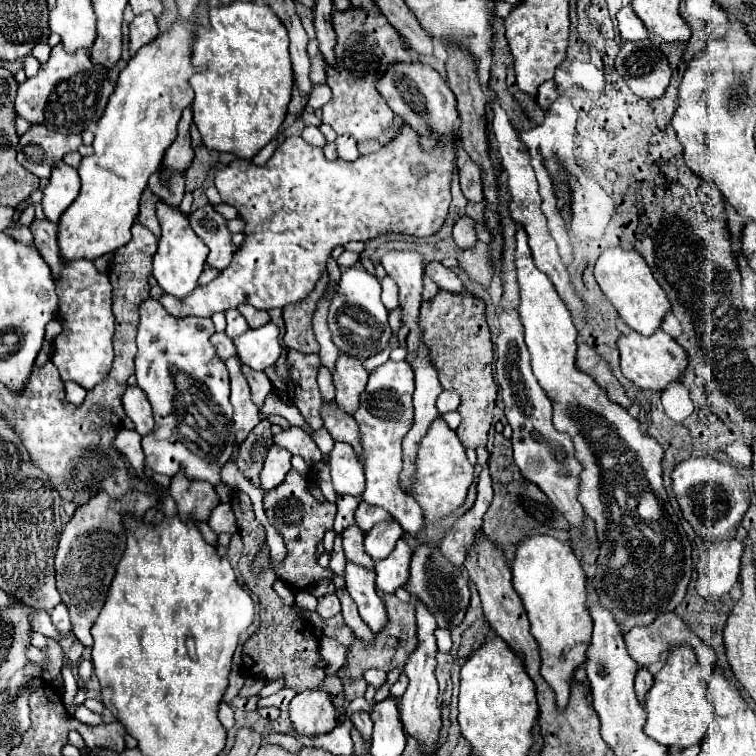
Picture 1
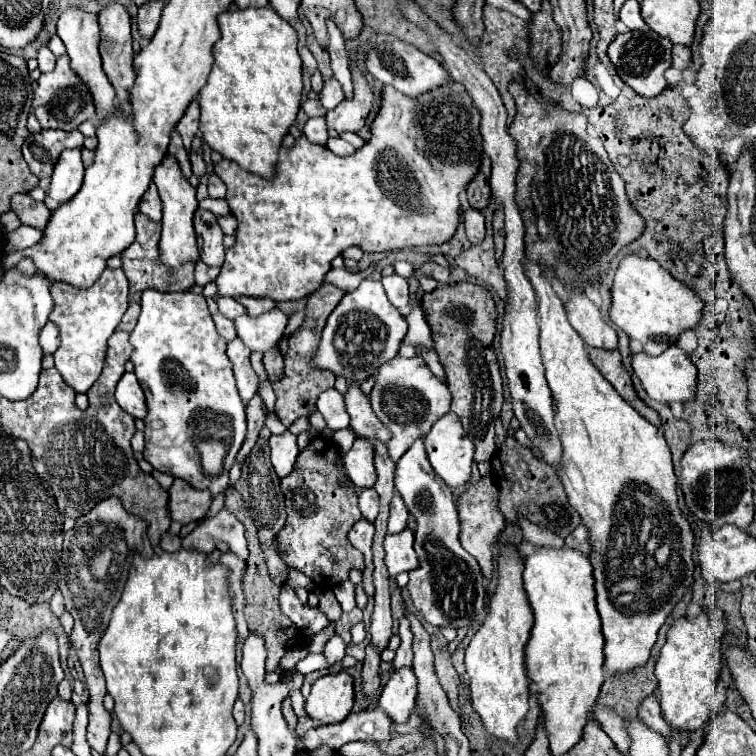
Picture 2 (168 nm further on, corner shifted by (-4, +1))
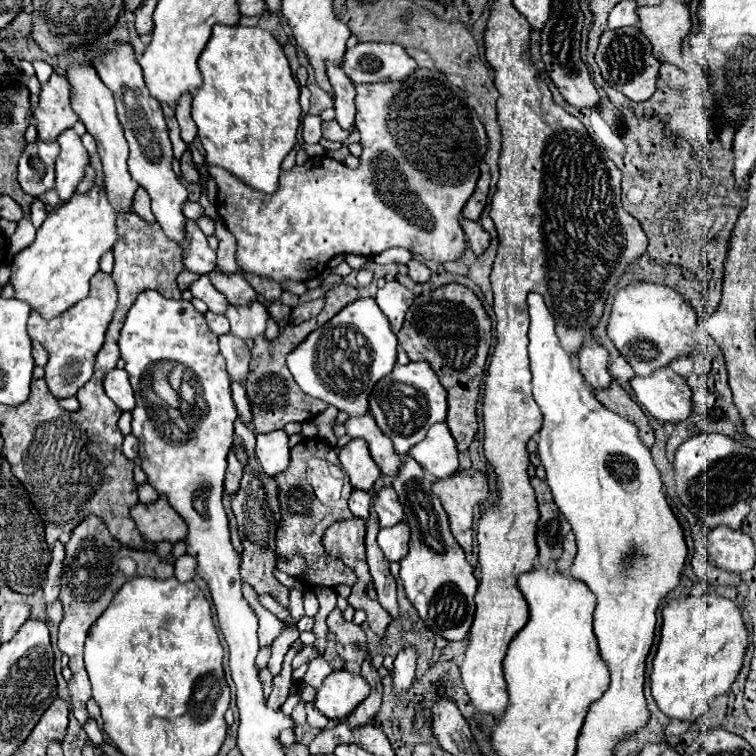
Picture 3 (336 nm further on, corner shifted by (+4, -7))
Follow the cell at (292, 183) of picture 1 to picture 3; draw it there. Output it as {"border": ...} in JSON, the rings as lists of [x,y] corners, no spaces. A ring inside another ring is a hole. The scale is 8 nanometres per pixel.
{"border":[[[419,68],[415,70],[407,80],[403,82],[377,82],[377,84],[357,84],[357,130],[361,134],[361,146],[363,146],[363,154],[361,154],[361,164],[357,170],[347,168],[341,162],[335,162],[329,156],[315,156],[307,160],[307,172],[305,166],[295,166],[293,170],[283,170],[281,178],[279,178],[279,190],[275,194],[263,194],[247,184],[243,184],[241,180],[237,180],[233,174],[229,174],[225,168],[219,166],[207,166],[207,172],[211,174],[211,178],[215,180],[219,192],[217,192],[217,212],[223,218],[225,226],[229,228],[229,232],[237,238],[237,264],[239,264],[239,272],[251,272],[251,274],[259,274],[259,276],[267,276],[273,278],[275,282],[281,282],[285,278],[291,280],[311,280],[315,276],[321,276],[321,272],[327,268],[325,264],[337,256],[337,254],[357,254],[357,256],[365,256],[371,258],[375,254],[381,254],[387,248],[393,246],[401,246],[407,248],[411,254],[421,256],[425,260],[433,260],[433,262],[453,262],[459,260],[465,254],[467,248],[467,240],[465,240],[465,232],[459,226],[459,216],[461,210],[465,206],[465,202],[469,200],[469,196],[475,190],[477,178],[479,178],[479,162],[485,156],[487,150],[487,134],[483,130],[481,120],[477,118],[477,112],[467,104],[467,94],[465,90],[461,90],[459,86],[455,86],[445,74],[437,72],[437,70],[427,70],[427,68]]]}

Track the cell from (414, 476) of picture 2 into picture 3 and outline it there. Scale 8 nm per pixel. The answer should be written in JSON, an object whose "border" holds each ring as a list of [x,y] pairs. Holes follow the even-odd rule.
{"border":[[[405,458],[399,476],[393,480],[393,488],[403,504],[405,520],[411,528],[409,552],[401,560],[399,576],[407,598],[419,612],[419,618],[435,636],[445,640],[465,640],[475,614],[473,596],[477,590],[477,578],[463,548],[459,548],[459,542],[451,534],[447,514],[439,498],[433,494],[431,484],[433,482],[425,480],[423,468],[413,458]]]}

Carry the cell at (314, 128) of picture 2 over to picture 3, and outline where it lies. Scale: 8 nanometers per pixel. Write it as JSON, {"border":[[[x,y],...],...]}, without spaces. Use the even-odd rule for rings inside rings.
{"border":[[[307,114],[303,118],[303,140],[307,144],[317,144],[317,140],[321,140],[321,118],[319,116],[313,116],[313,114]]]}

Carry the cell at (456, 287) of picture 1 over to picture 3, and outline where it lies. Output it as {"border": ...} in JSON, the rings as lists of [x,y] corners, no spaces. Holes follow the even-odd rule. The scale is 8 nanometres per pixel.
{"border":[[[409,260],[407,262],[407,270],[409,270],[407,272],[409,278],[415,280],[415,282],[427,282],[429,276],[431,276],[431,270],[423,262],[419,262],[419,260]]]}

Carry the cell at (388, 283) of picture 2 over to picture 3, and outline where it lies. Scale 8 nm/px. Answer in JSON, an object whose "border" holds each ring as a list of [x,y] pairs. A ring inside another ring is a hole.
{"border":[[[397,280],[387,282],[379,292],[377,292],[377,304],[381,308],[381,312],[387,316],[387,320],[391,322],[393,328],[399,328],[403,324],[405,312],[409,310],[409,306],[413,304],[415,294],[411,290],[407,290],[405,286],[401,286]]]}

